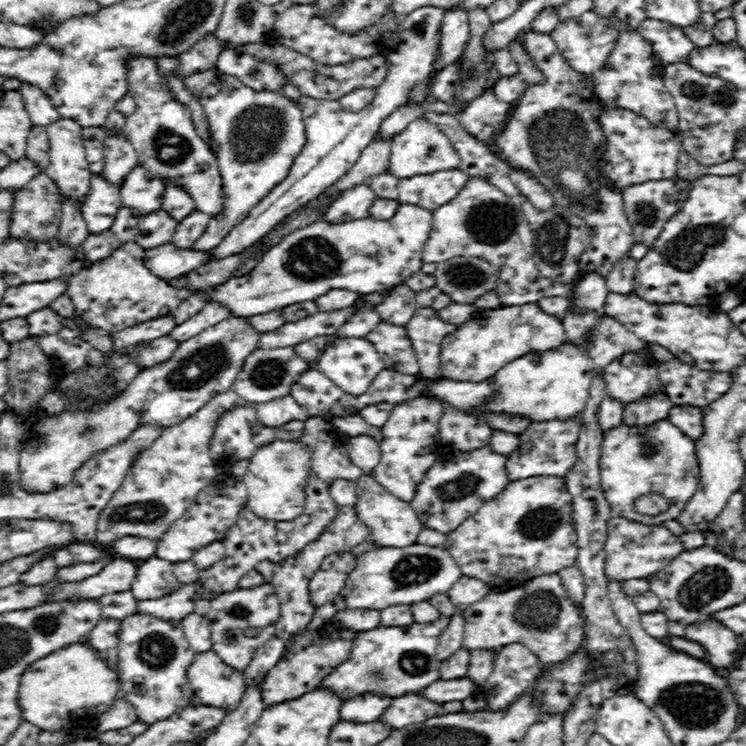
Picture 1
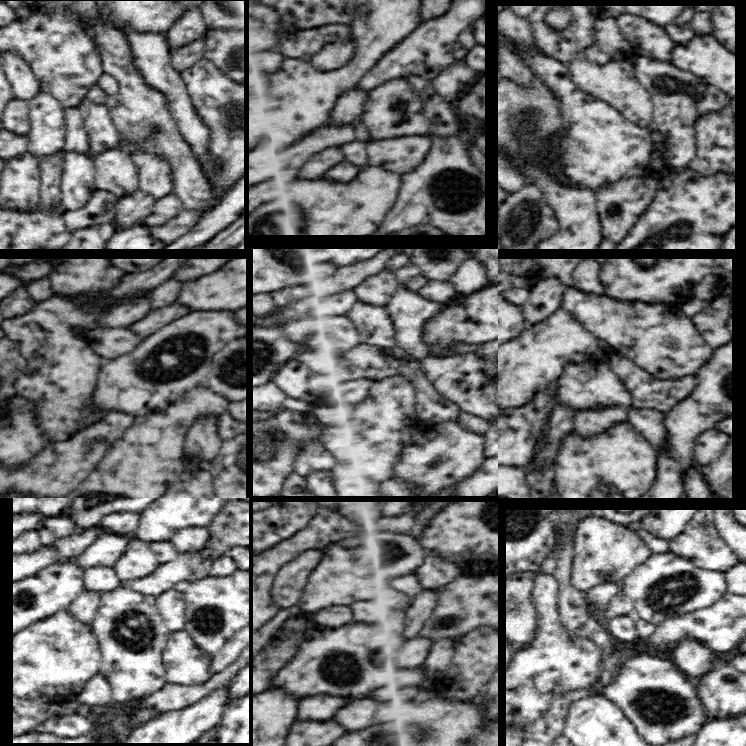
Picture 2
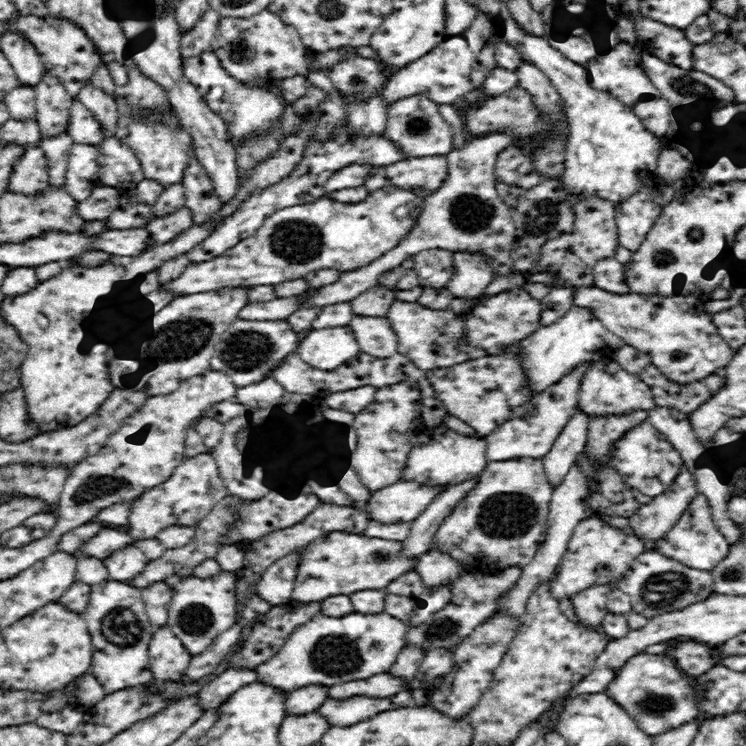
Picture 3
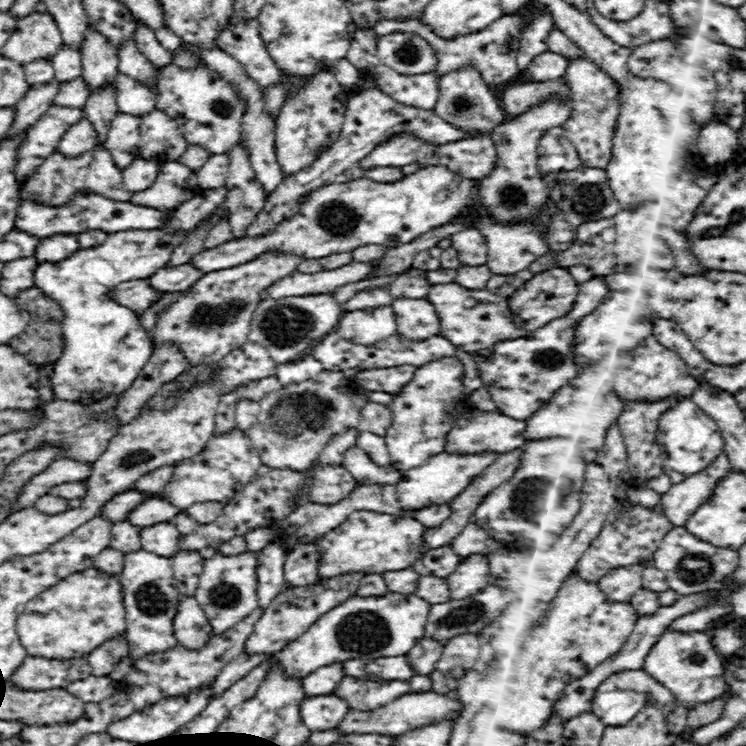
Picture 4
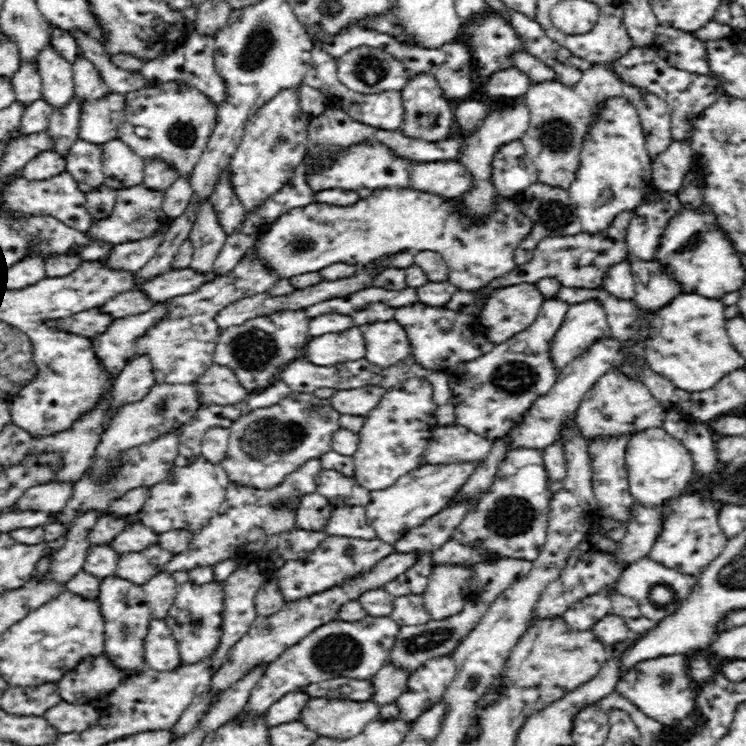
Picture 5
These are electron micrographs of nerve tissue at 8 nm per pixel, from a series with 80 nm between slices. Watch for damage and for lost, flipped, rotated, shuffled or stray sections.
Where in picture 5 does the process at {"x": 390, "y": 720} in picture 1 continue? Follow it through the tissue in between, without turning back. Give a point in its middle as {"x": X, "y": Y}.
{"x": 335, "y": 719}

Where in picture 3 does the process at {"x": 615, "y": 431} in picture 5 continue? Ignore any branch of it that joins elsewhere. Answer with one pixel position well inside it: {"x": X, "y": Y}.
{"x": 606, "y": 390}

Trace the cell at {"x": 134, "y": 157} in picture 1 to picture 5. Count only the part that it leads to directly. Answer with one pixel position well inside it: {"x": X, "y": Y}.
{"x": 88, "y": 83}

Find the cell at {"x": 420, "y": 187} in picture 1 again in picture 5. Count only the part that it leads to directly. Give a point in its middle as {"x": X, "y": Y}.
{"x": 448, "y": 178}

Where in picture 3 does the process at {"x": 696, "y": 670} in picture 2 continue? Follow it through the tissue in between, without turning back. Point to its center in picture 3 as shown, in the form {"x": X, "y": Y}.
{"x": 695, "y": 659}

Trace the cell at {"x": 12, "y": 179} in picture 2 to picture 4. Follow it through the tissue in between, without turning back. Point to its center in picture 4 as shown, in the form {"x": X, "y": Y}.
{"x": 82, "y": 138}

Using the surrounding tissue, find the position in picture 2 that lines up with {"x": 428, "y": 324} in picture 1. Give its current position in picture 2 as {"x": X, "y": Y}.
{"x": 405, "y": 301}

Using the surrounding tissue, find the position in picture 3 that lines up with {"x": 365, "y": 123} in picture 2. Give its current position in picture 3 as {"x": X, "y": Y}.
{"x": 380, "y": 145}

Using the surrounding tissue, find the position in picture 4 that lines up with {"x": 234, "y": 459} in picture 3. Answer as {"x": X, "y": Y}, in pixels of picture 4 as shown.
{"x": 267, "y": 434}

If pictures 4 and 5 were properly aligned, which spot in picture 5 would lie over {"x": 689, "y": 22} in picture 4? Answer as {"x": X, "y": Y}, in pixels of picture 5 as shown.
{"x": 641, "y": 34}

